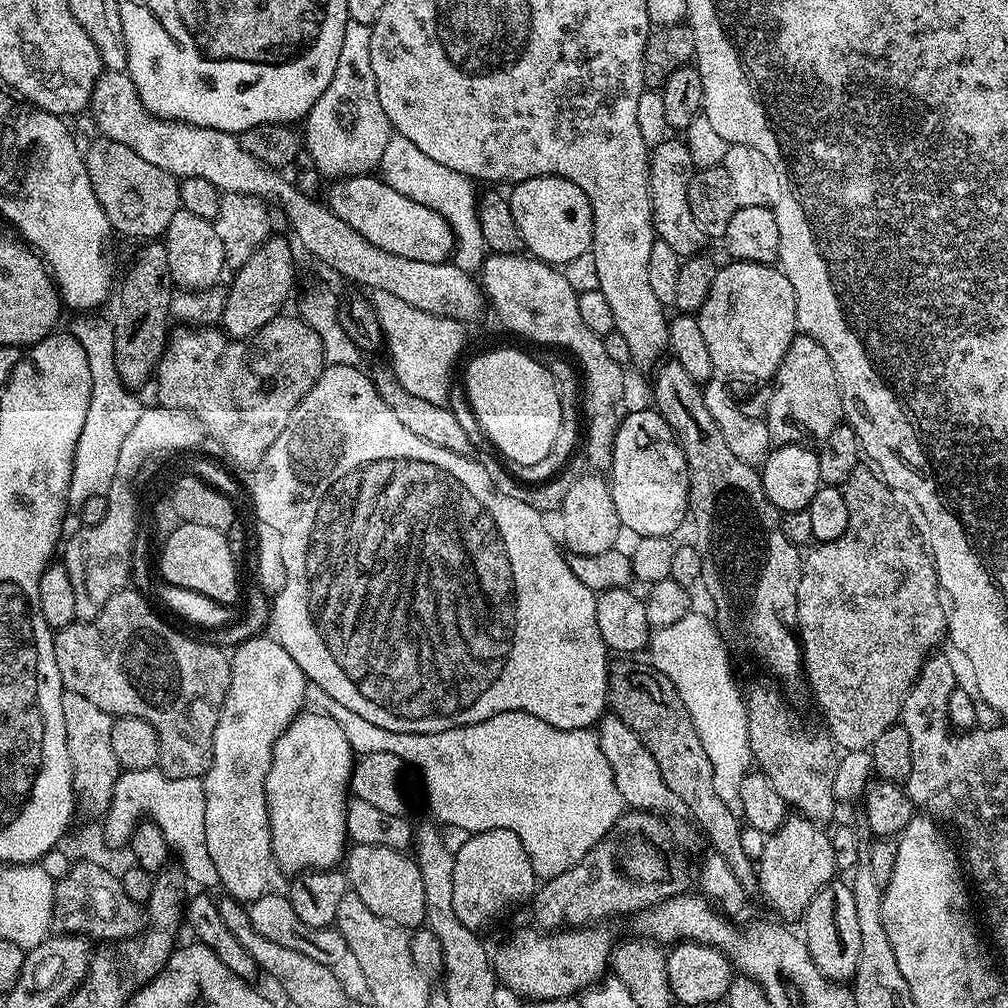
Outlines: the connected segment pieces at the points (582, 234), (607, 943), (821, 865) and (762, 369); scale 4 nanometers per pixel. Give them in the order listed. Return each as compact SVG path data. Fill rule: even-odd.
M535 176L515 185L507 193L506 199L514 214L514 226L520 231L523 247L538 260L553 266L563 266L578 258L578 254L586 254L592 246L592 207L582 194L582 190L574 182L564 176Z
M604 926L531 931L518 933L494 952L494 967L503 987L505 984L524 1000L566 1000L599 985L605 979L610 968L614 939Z
M789 814L784 818L784 824L778 826L765 839L762 846L762 858L758 861L758 889L764 895L764 900L777 912L785 921L799 921L803 917L804 911L810 906L810 898L822 886L831 884L837 875L838 869L835 864L834 849L831 845L831 838L827 831L823 832L821 825L814 820L807 820L799 814Z
M732 260L728 265L721 265L717 269L714 285L711 286L710 294L699 310L697 320L705 336L715 371L752 376L766 382L775 376L786 350L790 348L790 342L798 334L797 298L794 297L794 288L790 285L790 280L781 269L773 265Z

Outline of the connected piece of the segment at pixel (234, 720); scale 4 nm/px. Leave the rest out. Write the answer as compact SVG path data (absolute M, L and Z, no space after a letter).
M268 634L254 636L246 642L236 645L234 651L231 653L230 659L232 662L230 686L226 690L226 698L220 711L218 726L214 726L214 746L212 747L210 770L202 778L204 781L204 797L206 798L206 850L210 850L210 859L214 861L214 867L218 870L218 878L220 879L219 887L221 889L225 888L228 891L225 893L233 900L251 902L269 891L270 885L268 883L272 880L272 872L274 873L272 839L270 838L270 818L268 817L268 807L266 806L266 774L270 770L272 748L278 742L281 734L291 726L292 721L300 715L302 709L305 707L304 685L306 681L304 671L298 666L298 662L294 662L294 658L290 658L290 654L286 654L283 646Z

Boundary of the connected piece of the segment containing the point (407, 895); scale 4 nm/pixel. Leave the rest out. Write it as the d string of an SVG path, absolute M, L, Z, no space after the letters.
M352 844L346 852L346 875L351 891L358 894L358 898L362 898L362 902L366 902L366 906L370 906L370 910L374 910L374 914L378 914L382 918L386 918L390 922L394 922L398 926L409 930L415 930L425 923L426 914L426 886L422 886L422 870L418 870L415 859L407 851L399 852L393 848L383 848L382 846L366 846L365 844Z

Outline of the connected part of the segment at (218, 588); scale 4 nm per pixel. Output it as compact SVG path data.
M178 526L178 530L167 533L165 540L168 541L160 552L161 581L197 592L225 606L232 606L235 600L237 603L242 596L242 583L236 577L236 556L228 539L225 533L210 530L210 526Z

